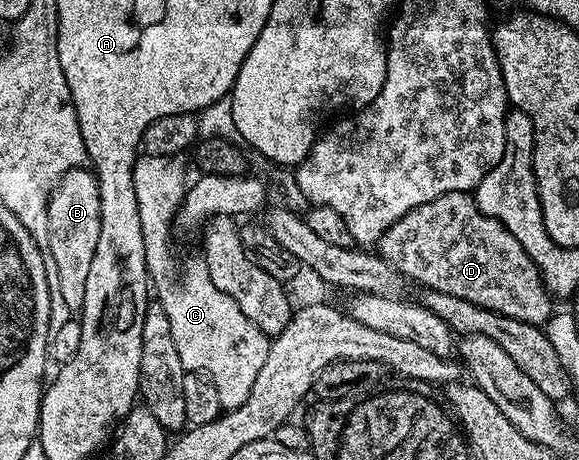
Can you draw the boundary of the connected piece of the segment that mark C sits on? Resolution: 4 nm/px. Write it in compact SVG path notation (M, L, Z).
M151 154L139 157L134 165L134 187L136 188L136 202L140 208L141 231L144 232L144 252L146 256L146 270L150 273L156 298L162 304L168 320L171 321L172 339L176 342L176 349L180 354L180 361L188 372L206 374L216 384L216 392L220 396L220 404L223 411L240 408L248 400L253 385L256 384L256 376L260 376L260 368L264 368L264 362L268 360L271 339L216 284L212 284L210 273L205 265L190 266L186 275L181 270L182 262L174 251L174 234L176 235L175 218L182 206L188 189L186 170L181 166L178 158L157 158Z

